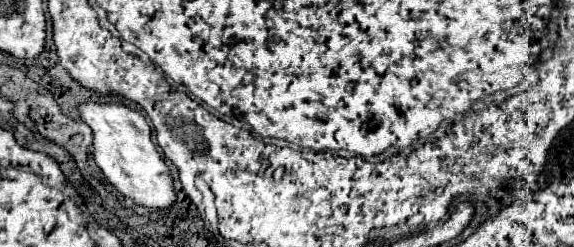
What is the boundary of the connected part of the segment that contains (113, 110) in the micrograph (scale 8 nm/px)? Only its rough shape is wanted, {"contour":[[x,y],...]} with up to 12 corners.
{"contour":[[76,105],[92,155],[136,205],[176,199],[148,121],[132,107]]}

